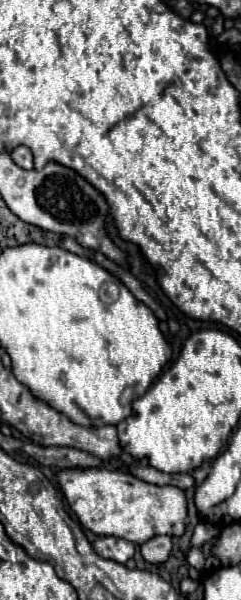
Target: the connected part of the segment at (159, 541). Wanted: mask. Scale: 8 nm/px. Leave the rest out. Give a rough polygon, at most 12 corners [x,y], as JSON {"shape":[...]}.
{"shape":[[168,536],[140,546],[144,560],[164,564],[172,552]]}

